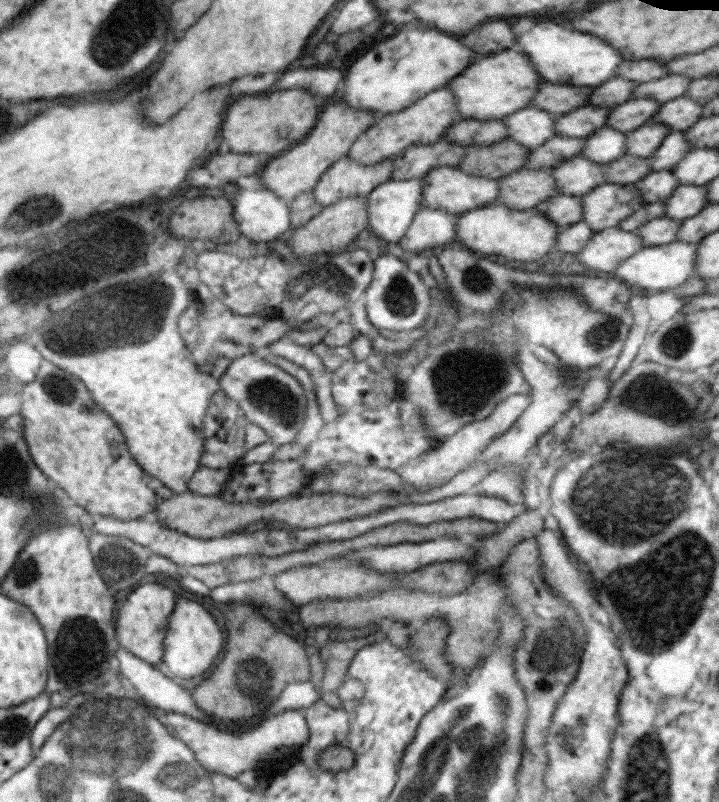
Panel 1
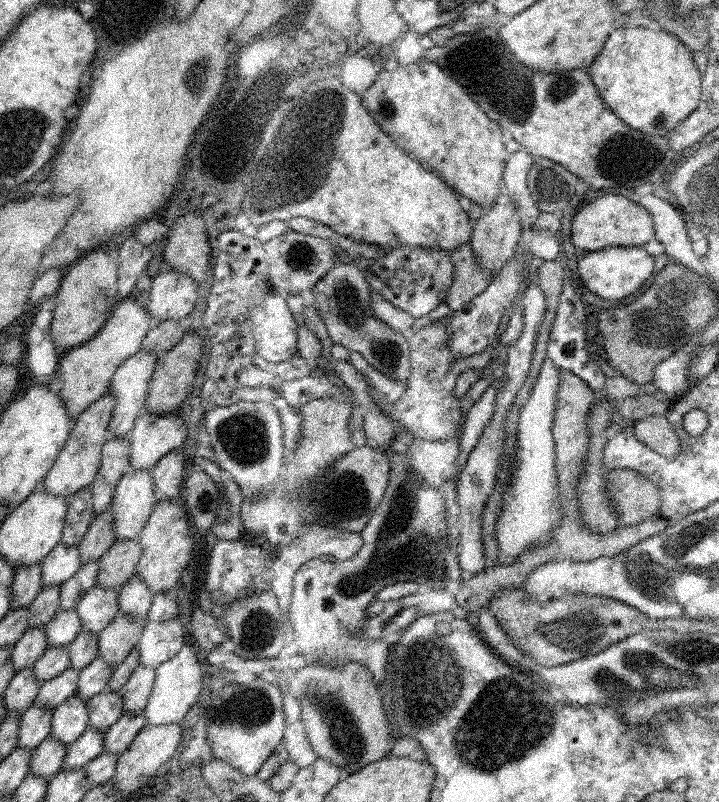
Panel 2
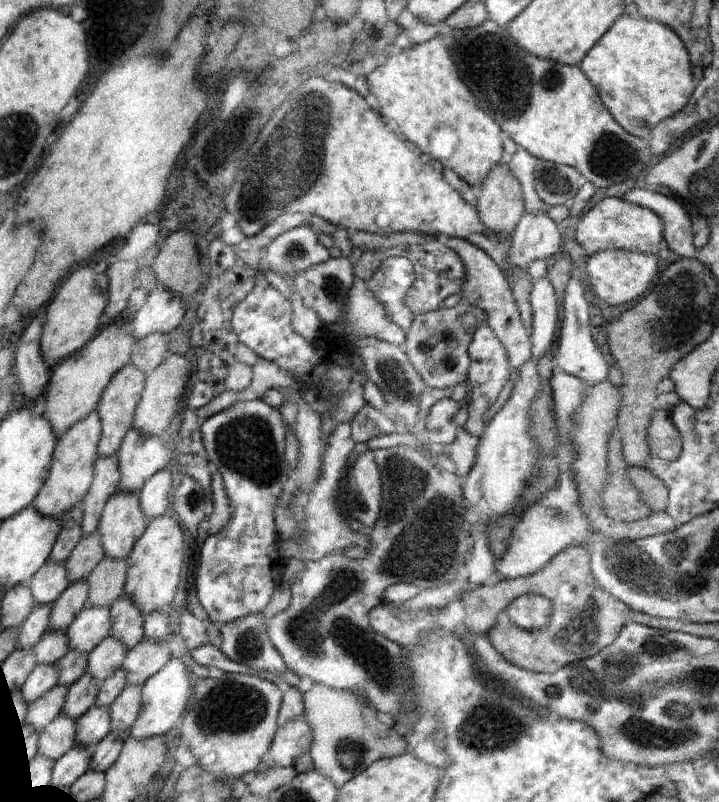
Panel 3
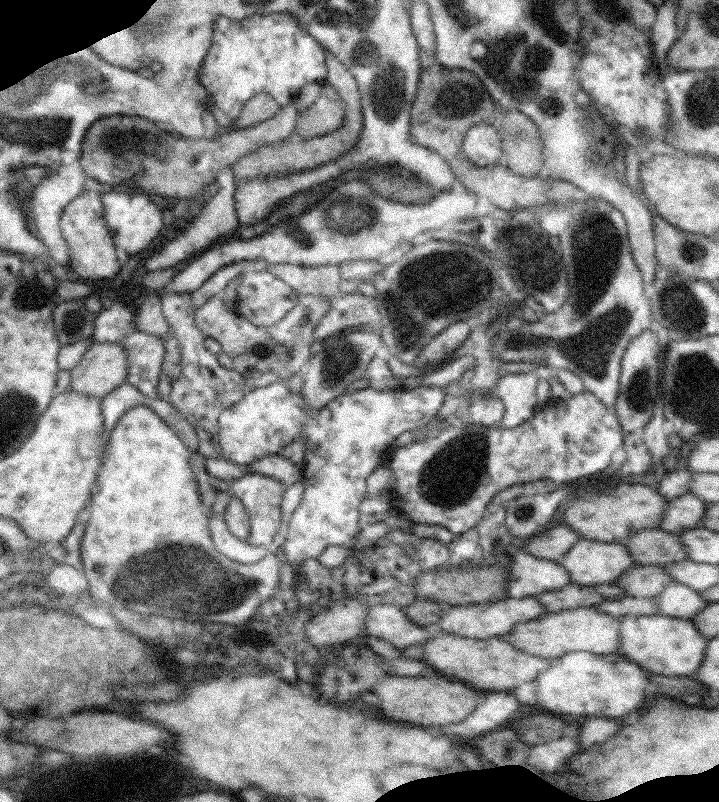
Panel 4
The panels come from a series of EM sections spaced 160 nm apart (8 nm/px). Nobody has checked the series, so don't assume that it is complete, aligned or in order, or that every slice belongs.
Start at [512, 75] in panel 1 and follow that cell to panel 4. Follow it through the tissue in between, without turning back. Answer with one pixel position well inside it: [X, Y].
[657, 642]

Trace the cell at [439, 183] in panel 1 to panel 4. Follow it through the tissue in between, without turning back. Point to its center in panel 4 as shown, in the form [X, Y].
[591, 561]

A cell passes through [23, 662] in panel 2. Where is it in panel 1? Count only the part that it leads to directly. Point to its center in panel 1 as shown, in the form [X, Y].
[634, 113]

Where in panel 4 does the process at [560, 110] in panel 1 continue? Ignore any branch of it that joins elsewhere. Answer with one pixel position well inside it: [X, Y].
[714, 619]

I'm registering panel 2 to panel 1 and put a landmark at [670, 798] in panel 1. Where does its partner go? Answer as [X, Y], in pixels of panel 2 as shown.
[711, 749]

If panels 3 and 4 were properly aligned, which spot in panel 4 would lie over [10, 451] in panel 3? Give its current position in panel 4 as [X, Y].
[558, 693]

